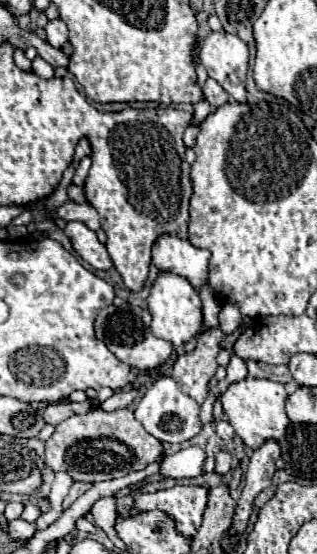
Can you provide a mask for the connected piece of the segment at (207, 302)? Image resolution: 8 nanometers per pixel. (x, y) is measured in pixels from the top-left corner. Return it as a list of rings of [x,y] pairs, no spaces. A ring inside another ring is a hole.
[[[204,285],[200,289],[200,299],[202,299],[202,309],[204,309],[204,329],[218,327],[218,311],[220,311],[220,305],[216,303],[214,293],[212,293],[212,289],[208,285]]]

